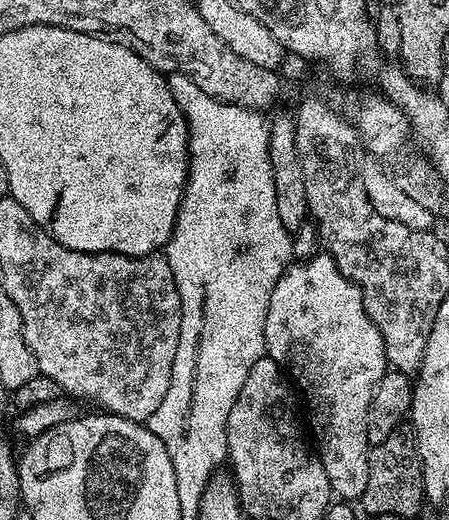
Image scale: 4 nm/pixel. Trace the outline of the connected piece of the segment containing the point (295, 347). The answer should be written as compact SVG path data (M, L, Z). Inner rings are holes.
M325 254L291 263L272 290L268 314L264 318L264 338L266 355L282 367L283 373L296 388L298 383L297 391L306 395L306 404L310 407L308 428L316 445L317 458L324 466L324 474L328 474L330 479L331 493L342 502L361 501L364 486L368 486L368 458L372 447L366 433L368 406L388 365L384 338L380 338L380 330L376 330L372 318L368 318L360 290L344 278L344 274L340 274L336 262Z

